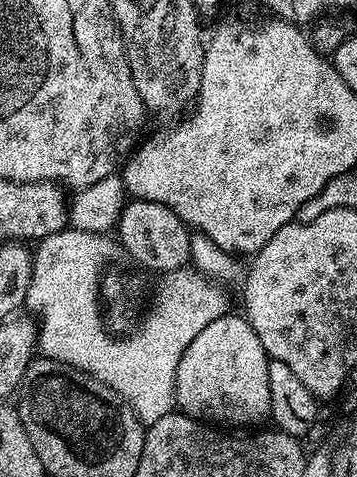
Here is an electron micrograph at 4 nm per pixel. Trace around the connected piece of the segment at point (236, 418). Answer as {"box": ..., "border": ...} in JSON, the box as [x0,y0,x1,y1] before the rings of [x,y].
{"box":[174,315,270,427],"border":[[[227,315],[208,323],[192,343],[184,351],[180,363],[176,367],[176,395],[174,400],[177,408],[189,417],[196,417],[207,423],[226,423],[231,421],[234,427],[250,427],[253,421],[269,418],[270,400],[268,399],[268,363],[260,339],[256,339],[256,331],[252,331],[245,316]]]}

